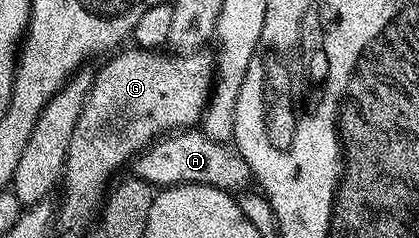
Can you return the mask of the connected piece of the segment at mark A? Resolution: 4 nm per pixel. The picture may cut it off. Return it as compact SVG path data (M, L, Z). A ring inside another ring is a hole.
M189 128L163 135L140 151L134 159L135 177L149 182L154 188L181 186L182 184L206 184L219 190L244 192L253 185L252 169L242 155L231 145L210 140L203 129Z

